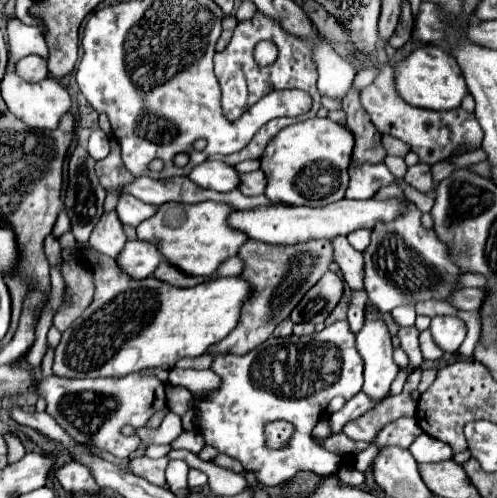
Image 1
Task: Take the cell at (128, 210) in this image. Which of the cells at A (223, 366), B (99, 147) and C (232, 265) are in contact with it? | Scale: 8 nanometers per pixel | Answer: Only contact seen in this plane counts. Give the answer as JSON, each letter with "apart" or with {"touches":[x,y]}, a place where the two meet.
{"A":"apart","B":"apart","C":"apart"}

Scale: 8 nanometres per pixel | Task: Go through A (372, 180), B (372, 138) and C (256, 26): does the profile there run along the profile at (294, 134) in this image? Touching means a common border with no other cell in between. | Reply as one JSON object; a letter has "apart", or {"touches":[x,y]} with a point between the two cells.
{"A":{"touches":[348,181]},"B":{"touches":[354,141]},"C":{"touches":[299,121]}}

